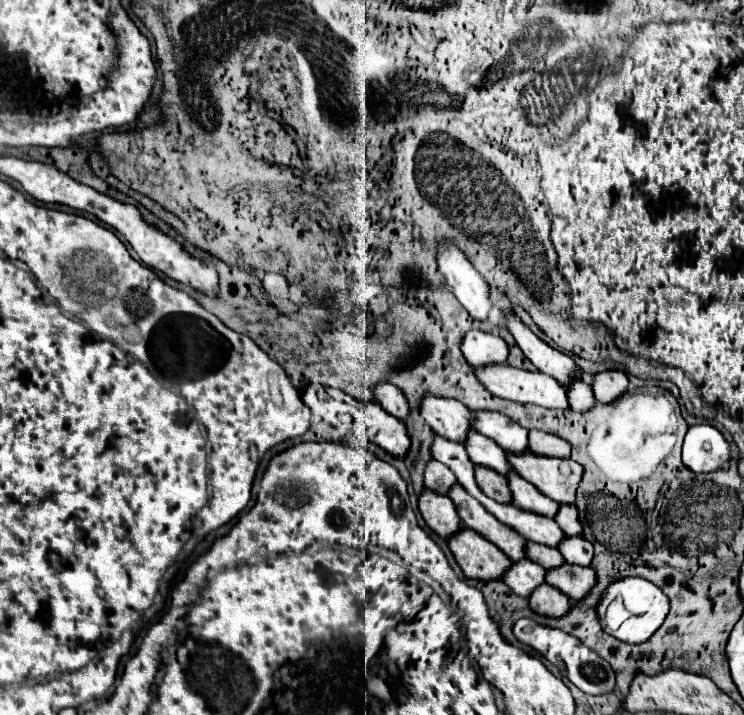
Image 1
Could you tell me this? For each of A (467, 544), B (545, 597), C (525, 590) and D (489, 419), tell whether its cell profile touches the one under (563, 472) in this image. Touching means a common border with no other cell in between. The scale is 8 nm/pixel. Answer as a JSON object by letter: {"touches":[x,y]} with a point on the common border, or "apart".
{"A":"apart","B":"apart","C":"apart","D":{"touches":[518,454]}}

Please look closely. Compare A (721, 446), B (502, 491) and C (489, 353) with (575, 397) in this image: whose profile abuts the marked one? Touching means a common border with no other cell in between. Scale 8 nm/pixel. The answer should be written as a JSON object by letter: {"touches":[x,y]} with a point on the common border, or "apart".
{"A":"apart","B":"apart","C":"apart"}

